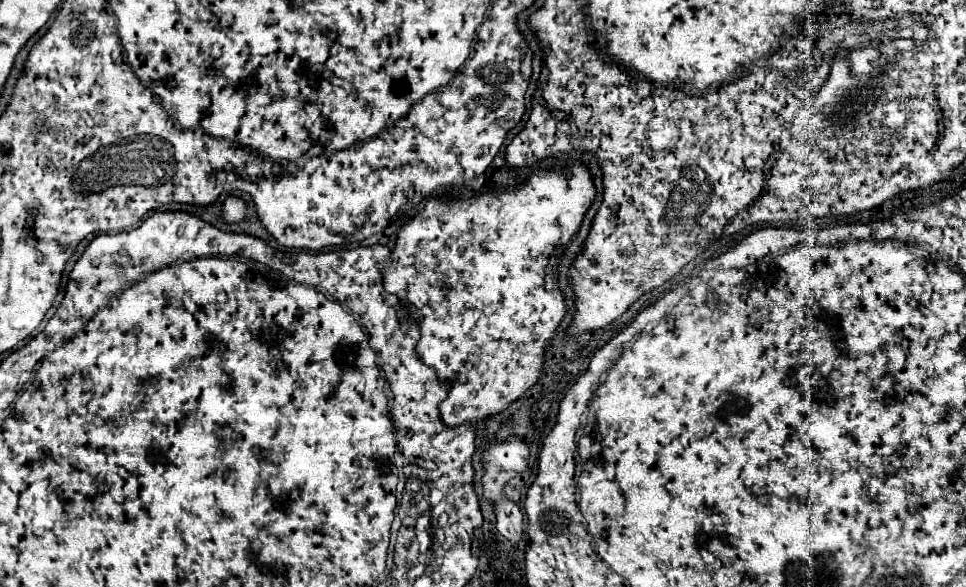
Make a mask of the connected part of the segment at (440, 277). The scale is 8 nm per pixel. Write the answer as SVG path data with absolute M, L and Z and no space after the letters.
M575 164L571 168L563 168L563 170L555 168L551 172L535 170L533 176L529 178L529 182L517 190L507 190L507 192L491 190L491 192L483 192L471 200L429 200L425 204L425 208L413 220L403 224L403 228L399 230L397 246L391 250L391 264L387 264L383 268L383 278L385 278L383 284L385 284L387 292L393 292L395 296L413 304L421 312L421 318L423 318L421 320L421 340L417 342L417 354L421 356L421 360L427 366L433 366L441 380L455 380L451 390L449 390L447 400L439 404L441 418L443 418L443 422L447 422L447 426L459 426L465 422L471 422L477 426L483 418L505 410L513 400L517 400L527 388L531 388L537 382L541 368L543 368L543 362L545 362L543 360L545 344L555 334L559 322L565 316L565 304L563 304L561 292L559 290L547 292L543 288L545 266L547 266L547 260L557 250L561 252L565 248L565 244L571 240L571 236L579 230L583 214L589 208L589 204L593 202L593 198L595 198L595 186L593 186L591 174L581 164Z

